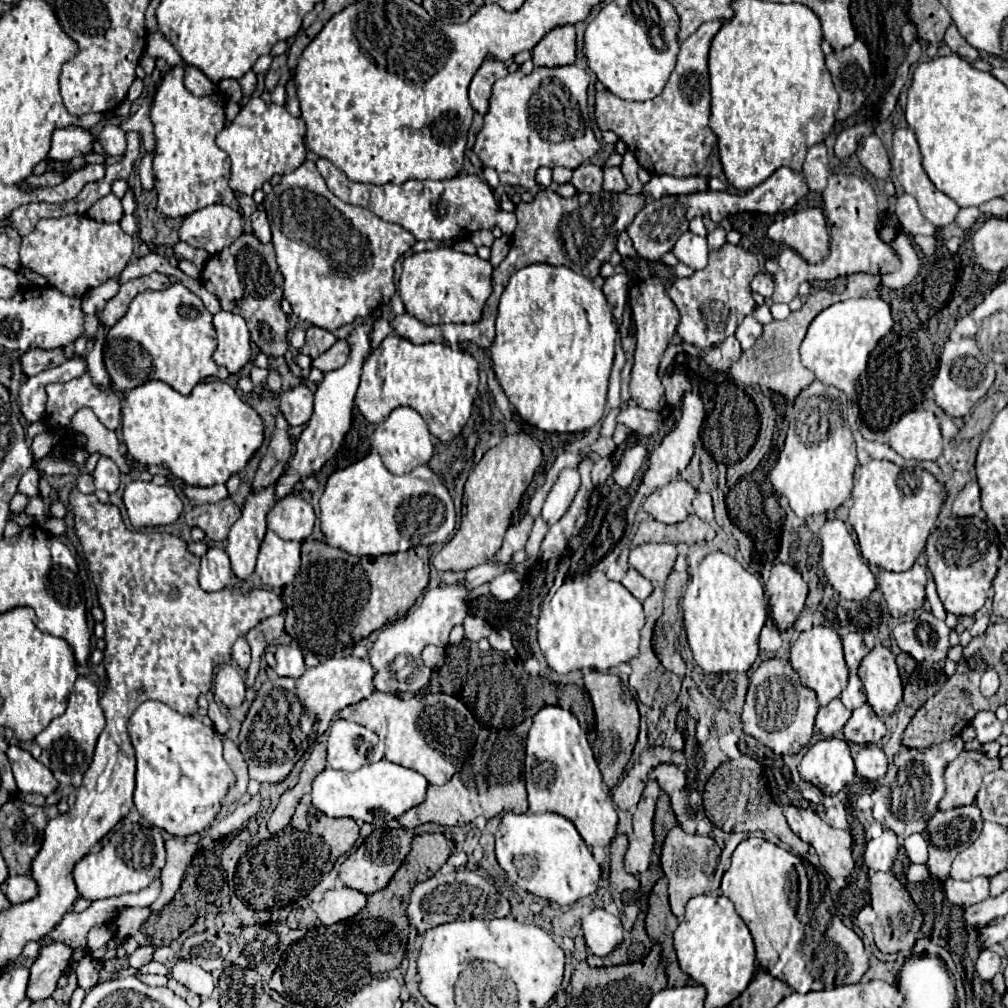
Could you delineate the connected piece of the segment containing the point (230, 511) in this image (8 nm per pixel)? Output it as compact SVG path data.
M225 498L215 504L193 506L185 518L189 526L199 526L211 540L221 542L227 538L231 524L239 518L239 508L231 498Z

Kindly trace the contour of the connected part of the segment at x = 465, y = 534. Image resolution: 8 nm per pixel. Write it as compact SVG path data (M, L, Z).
M524 431L505 436L495 448L485 452L481 462L471 470L465 482L465 510L457 534L433 558L433 566L441 572L465 572L479 564L489 562L501 548L505 530L511 524L513 510L519 506L527 484L533 480L535 470L541 466L541 448L537 441Z

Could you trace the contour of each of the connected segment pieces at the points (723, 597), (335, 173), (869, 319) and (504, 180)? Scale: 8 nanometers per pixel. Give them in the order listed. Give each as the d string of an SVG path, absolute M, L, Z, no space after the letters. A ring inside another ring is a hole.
M713 552L703 558L697 572L691 576L681 608L683 608L689 648L693 652L695 662L705 672L713 672L713 674L747 672L751 668L759 652L759 632L767 620L767 602L765 602L763 586L755 574L747 572L733 556L727 556L723 552Z
M319 158L317 168L327 182L329 190L347 204L357 204L373 214L377 214L381 220L399 224L401 228L409 230L417 240L447 240L447 238L469 238L477 230L489 230L495 228L495 214L499 212L499 204L495 200L495 194L487 186L485 180L479 176L473 176L473 180L467 182L465 192L459 192L459 176L451 180L407 180L403 184L359 184L351 182L339 168L335 168L329 160Z
M875 296L849 298L821 310L801 342L801 362L827 386L837 386L846 393L852 404L856 403L856 385L867 369L869 352L893 328L889 304Z
M575 64L555 66L555 68L535 68L531 74L523 74L521 70L517 70L507 74L505 78L499 78L493 84L489 110L483 116L485 124L477 134L477 142L473 146L473 152L479 156L483 168L493 168L503 186L519 186L523 190L533 192L537 190L535 170L539 166L549 166L549 168L565 166L573 170L583 162L587 162L591 156L595 156L599 152L599 142L593 136L589 122L587 86L589 86L589 74Z

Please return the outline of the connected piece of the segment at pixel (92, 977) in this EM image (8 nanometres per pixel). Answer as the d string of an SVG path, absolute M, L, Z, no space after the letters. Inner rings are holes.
M83 958L79 962L79 966L75 968L75 974L77 974L77 980L79 980L79 986L83 990L89 990L97 984L97 970L93 968L91 964L91 958Z

